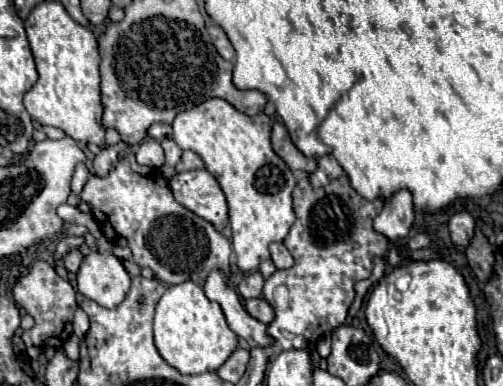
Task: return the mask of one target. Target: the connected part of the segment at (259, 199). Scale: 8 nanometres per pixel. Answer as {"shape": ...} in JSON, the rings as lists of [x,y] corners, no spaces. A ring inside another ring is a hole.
{"shape":[[[207,99],[179,113],[171,125],[173,141],[181,149],[195,151],[205,161],[205,169],[219,181],[227,197],[233,251],[243,273],[257,271],[259,263],[269,259],[269,243],[283,241],[295,221],[291,191],[297,181],[271,147],[271,127],[273,121],[265,113],[249,117],[225,99]]]}

